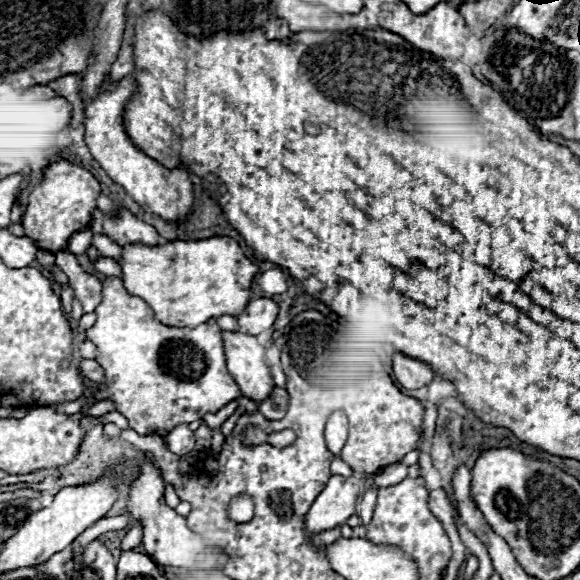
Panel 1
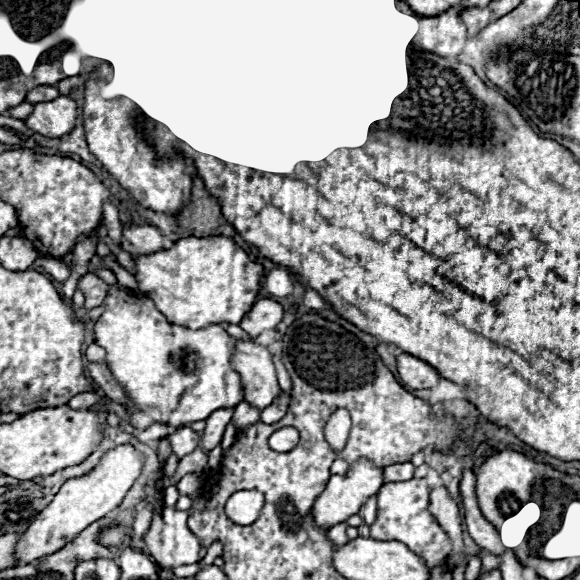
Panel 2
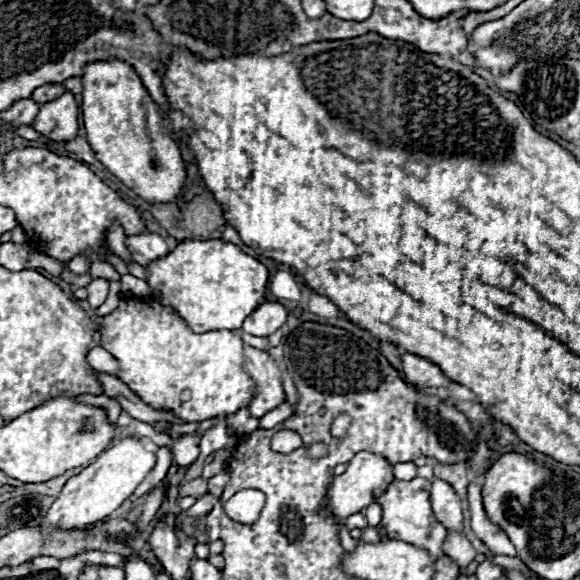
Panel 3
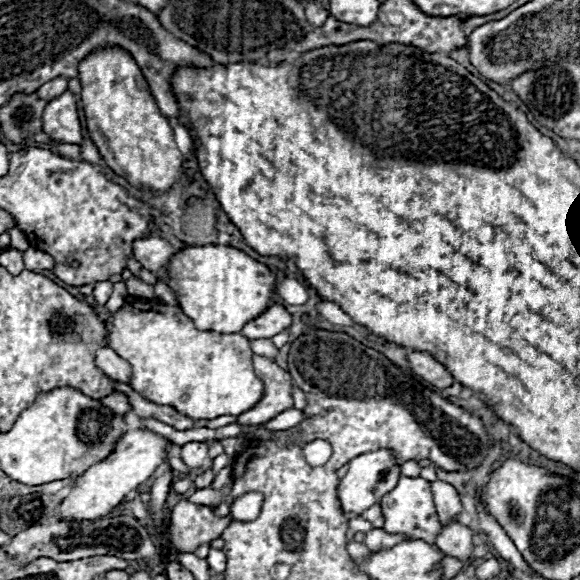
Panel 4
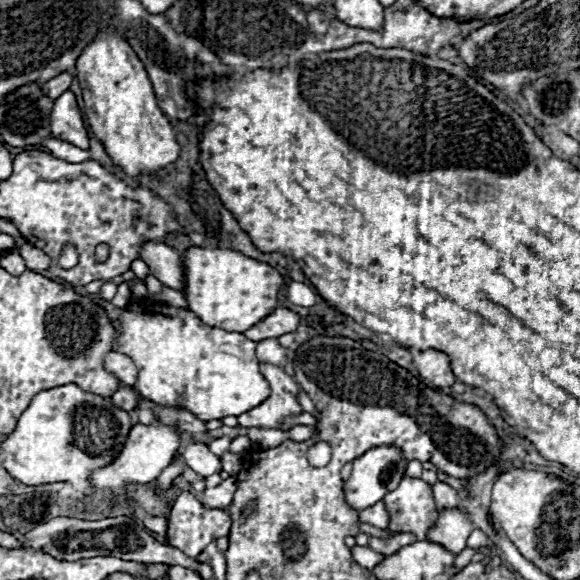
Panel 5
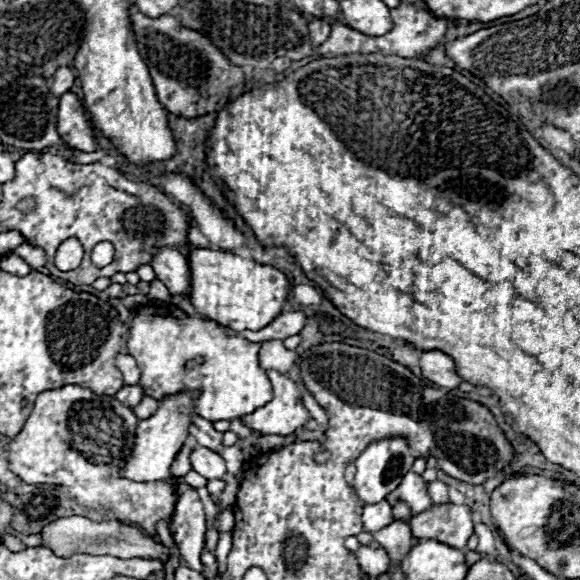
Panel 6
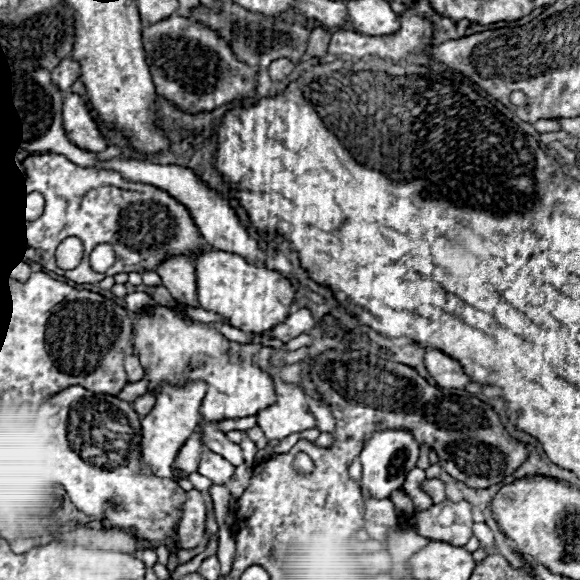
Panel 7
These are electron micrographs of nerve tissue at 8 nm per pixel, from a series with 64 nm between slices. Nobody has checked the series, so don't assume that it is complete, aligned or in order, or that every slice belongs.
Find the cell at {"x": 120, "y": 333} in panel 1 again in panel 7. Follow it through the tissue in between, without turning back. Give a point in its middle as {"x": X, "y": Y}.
{"x": 172, "y": 351}

